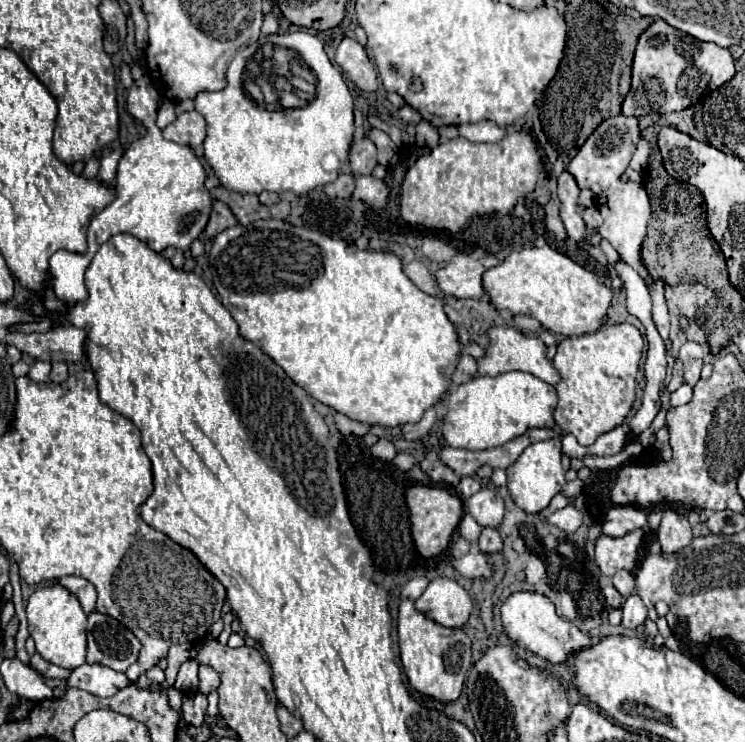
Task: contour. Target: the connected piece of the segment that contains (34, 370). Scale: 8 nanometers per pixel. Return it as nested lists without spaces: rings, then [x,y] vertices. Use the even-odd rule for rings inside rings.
[[[34,360],[32,366],[30,366],[30,378],[34,382],[46,382],[48,380],[48,374],[50,374],[50,362],[42,362],[42,360]]]

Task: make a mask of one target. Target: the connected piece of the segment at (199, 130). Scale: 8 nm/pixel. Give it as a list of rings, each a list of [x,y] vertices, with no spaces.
[[[196,110],[184,112],[162,130],[162,136],[176,144],[184,144],[198,150],[206,136],[206,120]]]

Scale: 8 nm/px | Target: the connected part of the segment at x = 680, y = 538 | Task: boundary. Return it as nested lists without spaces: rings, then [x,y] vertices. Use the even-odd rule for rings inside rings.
[[[664,510],[656,536],[658,536],[658,542],[662,544],[662,552],[674,554],[692,542],[692,526],[686,516],[674,510]]]

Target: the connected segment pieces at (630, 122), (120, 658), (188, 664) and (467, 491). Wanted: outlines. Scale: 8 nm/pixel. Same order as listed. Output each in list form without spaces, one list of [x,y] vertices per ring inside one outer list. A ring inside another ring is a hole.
[[[622,114],[608,118],[590,134],[586,144],[570,160],[568,172],[576,178],[580,188],[590,188],[598,196],[600,214],[604,218],[604,224],[598,228],[598,232],[602,238],[606,238],[616,248],[620,258],[624,262],[628,262],[646,280],[646,284],[650,288],[652,302],[654,302],[652,316],[654,316],[656,328],[658,328],[660,336],[664,338],[666,348],[670,348],[670,340],[668,340],[670,318],[668,318],[668,308],[666,308],[666,300],[664,300],[664,284],[654,282],[650,278],[650,274],[646,272],[644,264],[640,262],[640,246],[642,246],[642,240],[646,236],[646,224],[648,224],[648,216],[650,216],[650,200],[648,200],[648,194],[646,194],[642,184],[620,182],[620,176],[628,168],[638,140],[640,140],[638,118],[626,118]]]
[[[90,612],[86,632],[88,664],[102,664],[118,672],[126,672],[126,668],[134,664],[140,642],[122,622],[100,612]]]
[[[186,660],[176,676],[174,688],[180,692],[190,692],[198,688],[198,664],[194,660]]]
[[[466,476],[466,478],[462,478],[460,480],[460,484],[456,486],[456,490],[458,490],[458,494],[462,496],[462,498],[470,498],[474,492],[478,492],[482,488],[482,484],[480,484],[480,480],[478,478],[474,478],[474,476]]]

